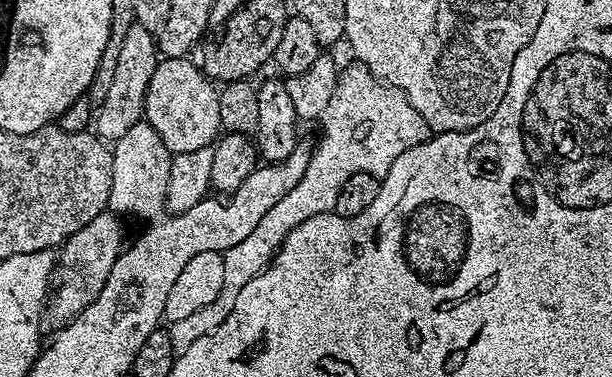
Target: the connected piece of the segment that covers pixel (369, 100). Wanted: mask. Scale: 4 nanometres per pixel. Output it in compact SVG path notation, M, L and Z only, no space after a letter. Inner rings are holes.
M350 60L347 66L341 67L338 87L336 92L332 92L332 100L328 100L328 108L324 108L320 125L322 135L318 138L318 146L316 142L313 147L304 180L300 180L288 196L280 196L280 200L276 200L276 205L263 216L260 224L256 224L252 236L240 240L240 244L222 254L224 288L220 288L220 296L216 296L208 308L200 308L200 312L192 312L192 316L184 320L169 323L168 333L175 355L182 354L195 340L200 340L200 336L208 336L224 324L228 312L232 312L232 304L236 304L236 296L240 296L240 288L274 261L275 252L294 228L312 216L333 211L340 188L344 188L344 183L351 176L371 174L379 180L385 178L388 168L392 168L393 162L403 152L416 148L416 144L424 144L428 137L426 122L418 117L404 92L381 82L364 63L357 60Z

